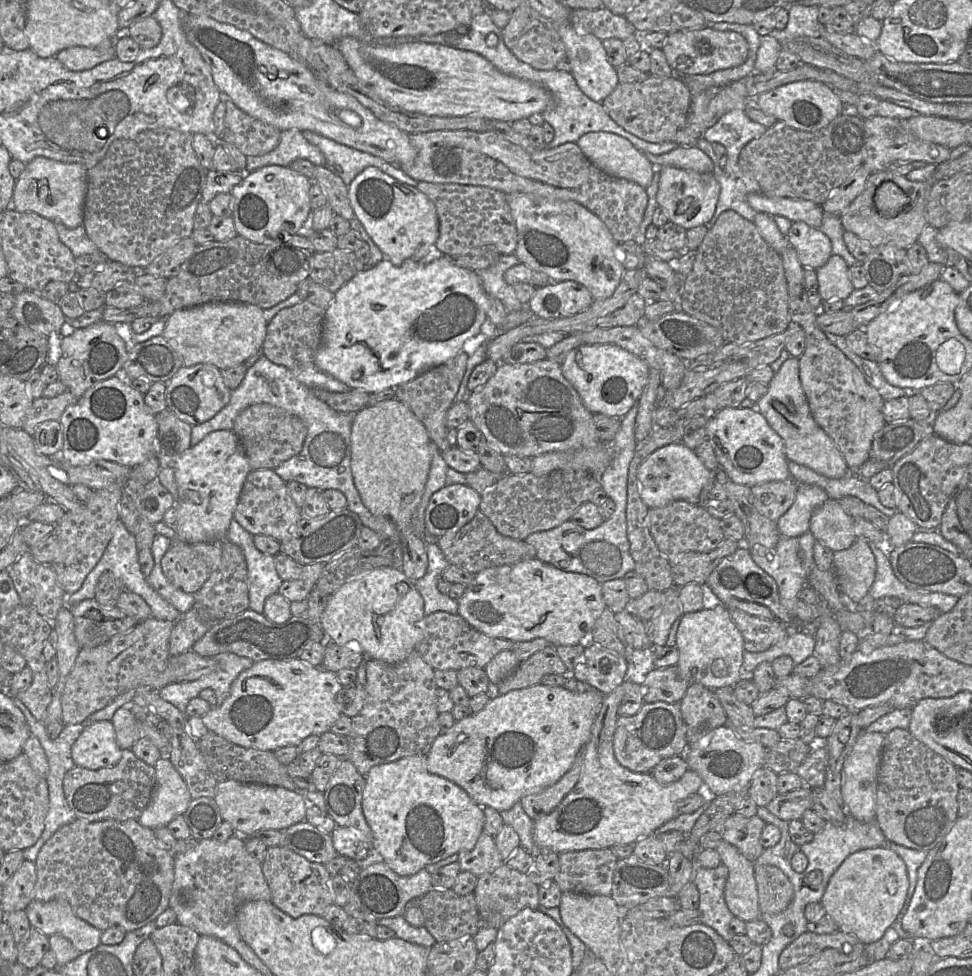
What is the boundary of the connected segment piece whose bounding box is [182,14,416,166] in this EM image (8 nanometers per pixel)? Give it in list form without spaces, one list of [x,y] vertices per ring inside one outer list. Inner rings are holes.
[[[184,14],[182,26],[187,40],[199,50],[203,59],[210,65],[213,81],[218,89],[248,115],[273,125],[280,131],[298,129],[315,132],[340,144],[380,157],[394,166],[401,166],[415,159],[416,149],[410,141],[410,134],[379,120],[354,97],[334,90],[318,78],[307,65],[293,59],[287,53],[258,40],[248,31],[218,22],[206,15]],[[342,111],[354,116],[355,125],[347,124],[341,119]]]

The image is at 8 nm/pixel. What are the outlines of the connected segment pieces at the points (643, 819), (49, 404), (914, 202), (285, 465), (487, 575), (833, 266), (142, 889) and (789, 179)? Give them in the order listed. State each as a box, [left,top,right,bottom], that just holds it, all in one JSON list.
[[533,682,704,854],[21,390,78,436],[840,161,954,249],[191,355,399,541],[458,558,606,647],[816,254,854,301],[34,819,174,933],[738,115,867,205]]

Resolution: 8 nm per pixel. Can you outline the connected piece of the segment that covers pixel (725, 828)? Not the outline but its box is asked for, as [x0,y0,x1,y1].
[718,813,766,862]

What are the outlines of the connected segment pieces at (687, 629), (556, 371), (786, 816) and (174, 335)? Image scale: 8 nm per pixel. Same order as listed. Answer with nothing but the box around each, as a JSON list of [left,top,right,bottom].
[[676,604,744,690],[465,357,602,458],[766,787,812,820],[162,302,268,370]]

